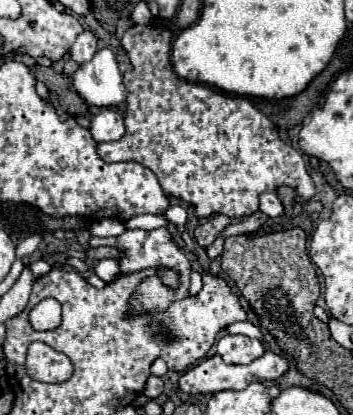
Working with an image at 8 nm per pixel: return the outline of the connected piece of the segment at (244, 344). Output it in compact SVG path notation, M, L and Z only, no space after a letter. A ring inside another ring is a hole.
M220 336L220 344L216 344L218 356L226 364L250 364L252 360L260 358L264 354L264 346L260 340L248 338L248 336Z

